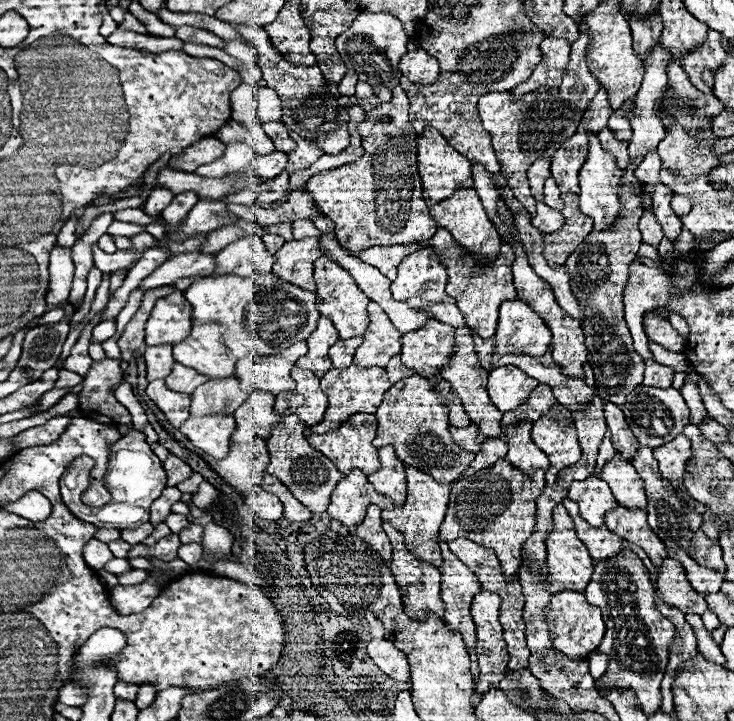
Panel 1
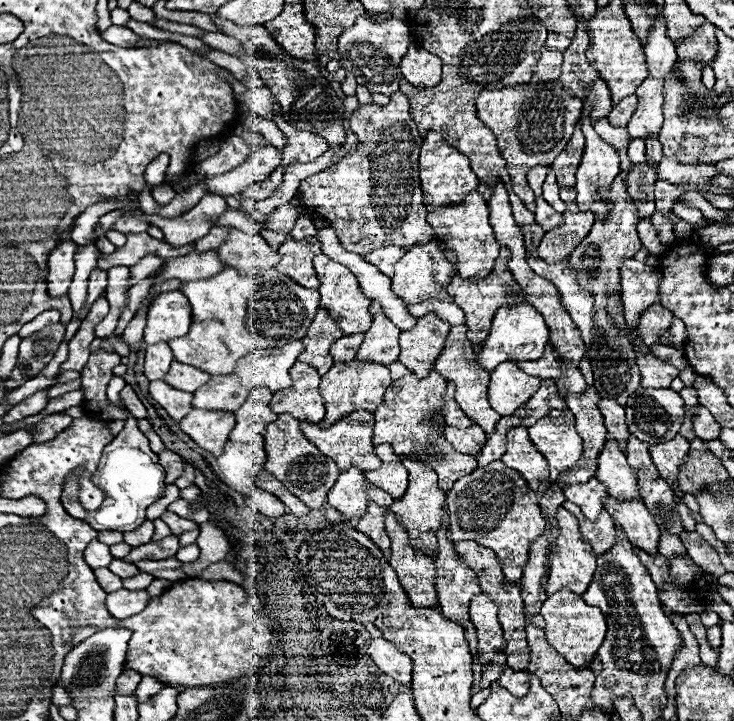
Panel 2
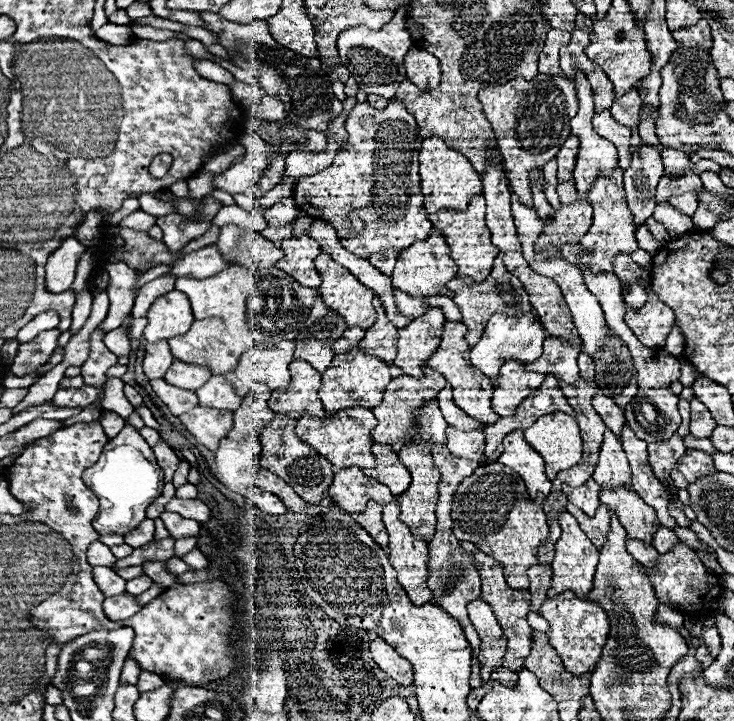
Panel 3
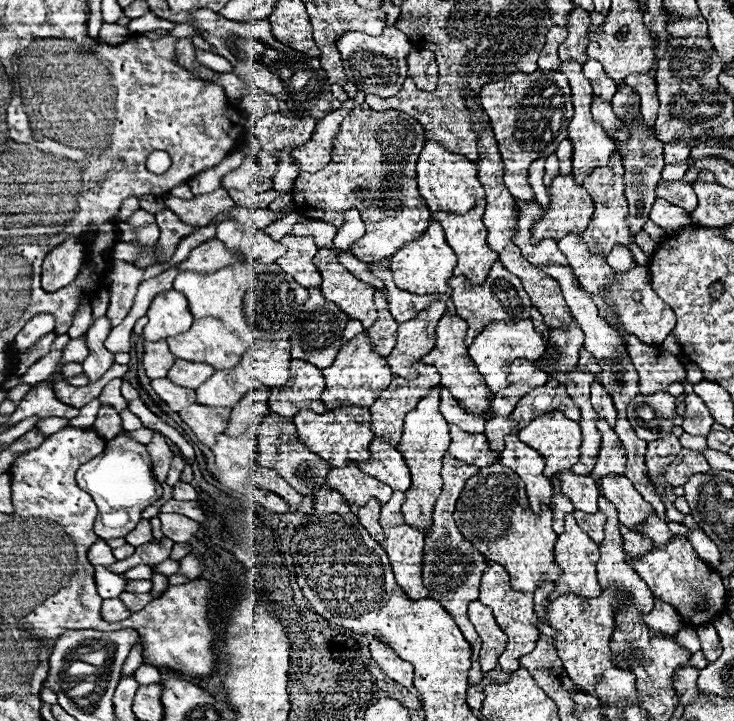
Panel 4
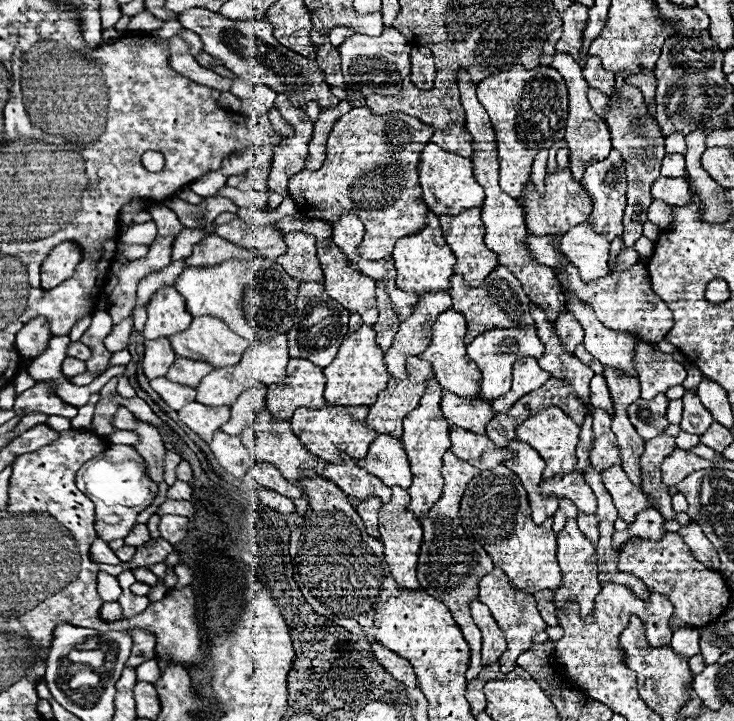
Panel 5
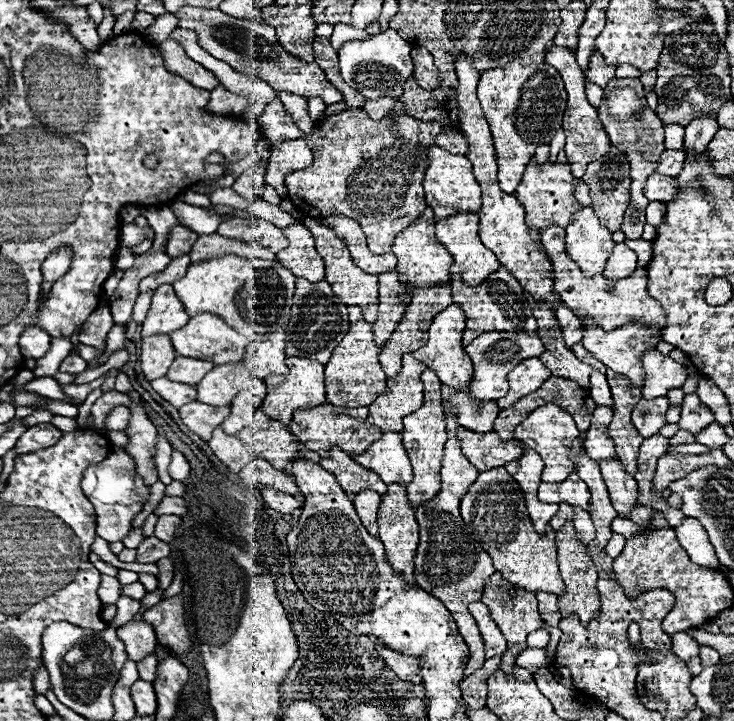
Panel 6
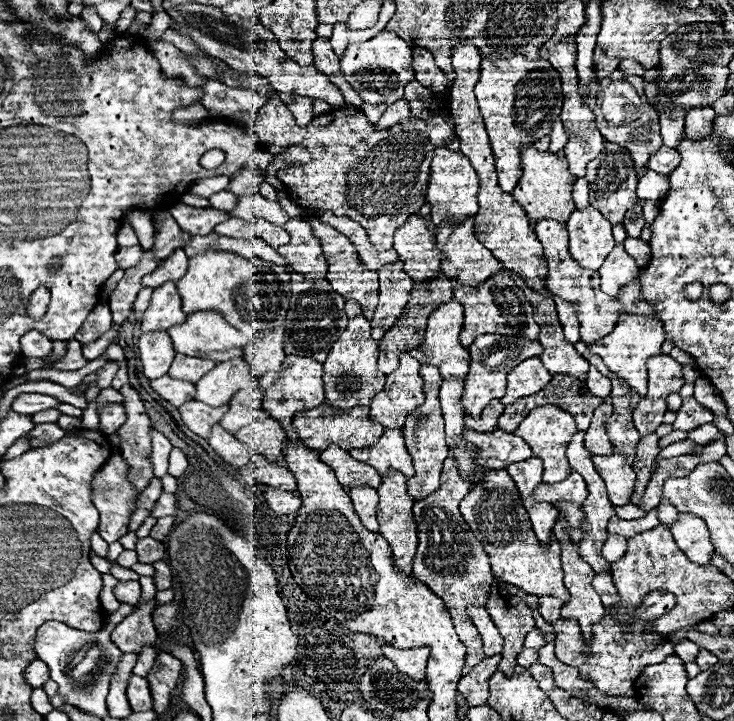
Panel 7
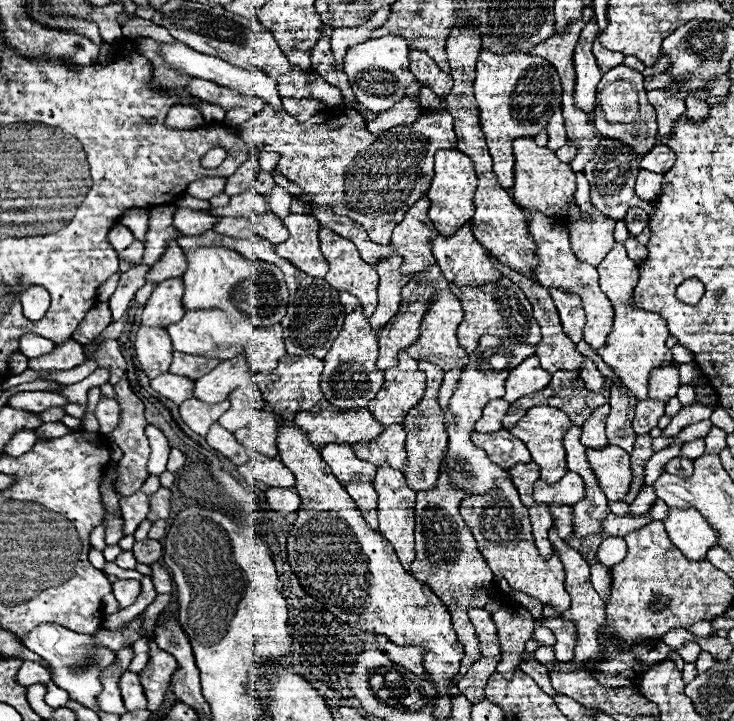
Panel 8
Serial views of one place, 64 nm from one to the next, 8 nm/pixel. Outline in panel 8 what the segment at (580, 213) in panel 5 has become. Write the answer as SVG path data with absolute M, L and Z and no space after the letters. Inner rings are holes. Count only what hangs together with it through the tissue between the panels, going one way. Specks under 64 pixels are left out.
M532 138L514 140L516 176L514 176L514 200L528 212L542 212L548 218L564 220L568 216L568 204L576 190L576 174L566 162L560 162L550 148L540 148Z

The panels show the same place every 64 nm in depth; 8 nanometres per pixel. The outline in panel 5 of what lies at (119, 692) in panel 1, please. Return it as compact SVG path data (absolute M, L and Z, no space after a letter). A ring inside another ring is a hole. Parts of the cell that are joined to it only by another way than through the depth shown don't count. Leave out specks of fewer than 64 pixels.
M138 628L130 630L130 634L134 638L134 646L132 646L132 652L130 652L130 658L128 658L126 666L136 668L136 666L140 666L142 662L146 662L146 660L150 660L154 656L154 644L156 642L148 632L138 630Z

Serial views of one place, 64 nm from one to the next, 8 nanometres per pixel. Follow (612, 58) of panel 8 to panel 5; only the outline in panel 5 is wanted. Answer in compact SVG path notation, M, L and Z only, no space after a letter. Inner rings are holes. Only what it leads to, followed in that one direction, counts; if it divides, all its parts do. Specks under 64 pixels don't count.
M594 56L586 58L586 64L584 64L584 78L590 82L590 88L596 88L596 90L602 90L604 94L612 96L614 92L614 74L606 72L602 68L602 62Z

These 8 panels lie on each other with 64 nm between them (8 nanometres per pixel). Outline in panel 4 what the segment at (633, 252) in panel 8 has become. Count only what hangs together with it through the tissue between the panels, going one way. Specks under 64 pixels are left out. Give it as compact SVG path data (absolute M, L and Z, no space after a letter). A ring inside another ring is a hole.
M644 230L642 232L638 232L638 236L634 238L634 242L646 252L646 254L654 254L656 252L656 248L658 248L658 242L654 242Z

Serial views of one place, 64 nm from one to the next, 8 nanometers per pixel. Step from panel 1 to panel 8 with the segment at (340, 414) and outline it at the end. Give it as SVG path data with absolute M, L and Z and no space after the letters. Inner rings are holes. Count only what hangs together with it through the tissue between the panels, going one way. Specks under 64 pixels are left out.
M362 308L346 314L344 326L324 358L324 372L320 384L324 398L338 408L356 408L356 406L366 408L370 398L378 394L384 382L384 374L376 370L376 358L378 358L378 342L376 336L372 334L368 320L362 314Z

